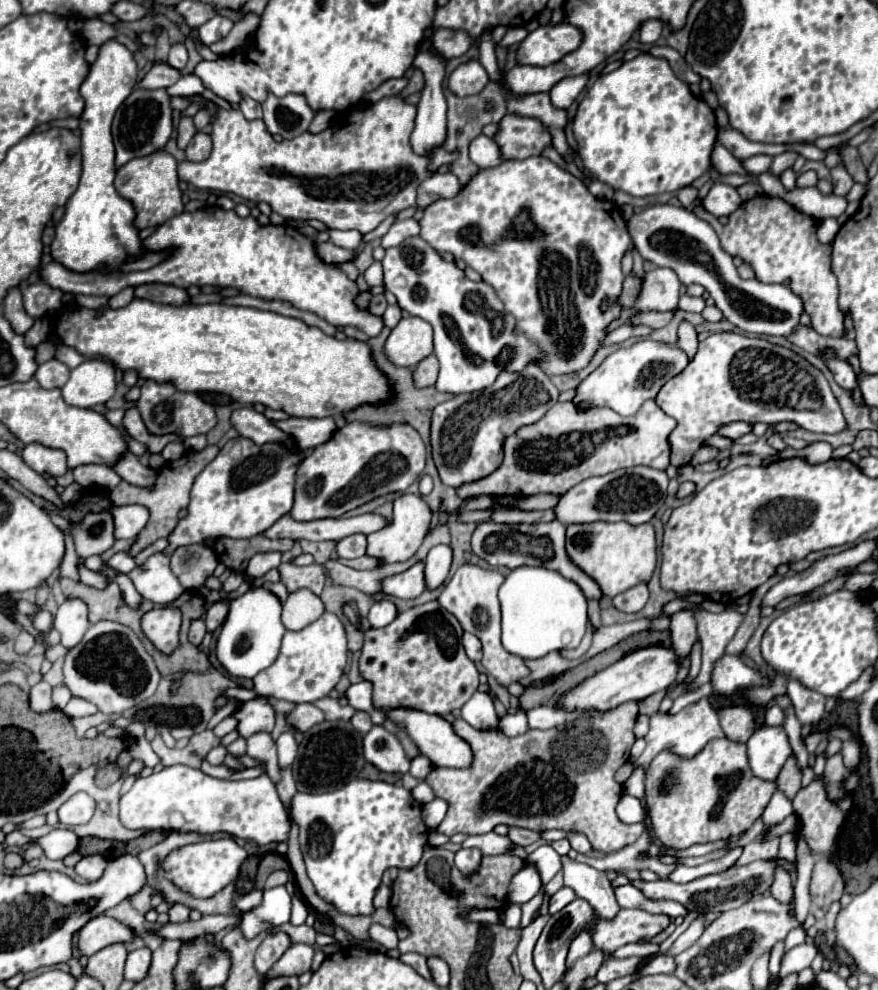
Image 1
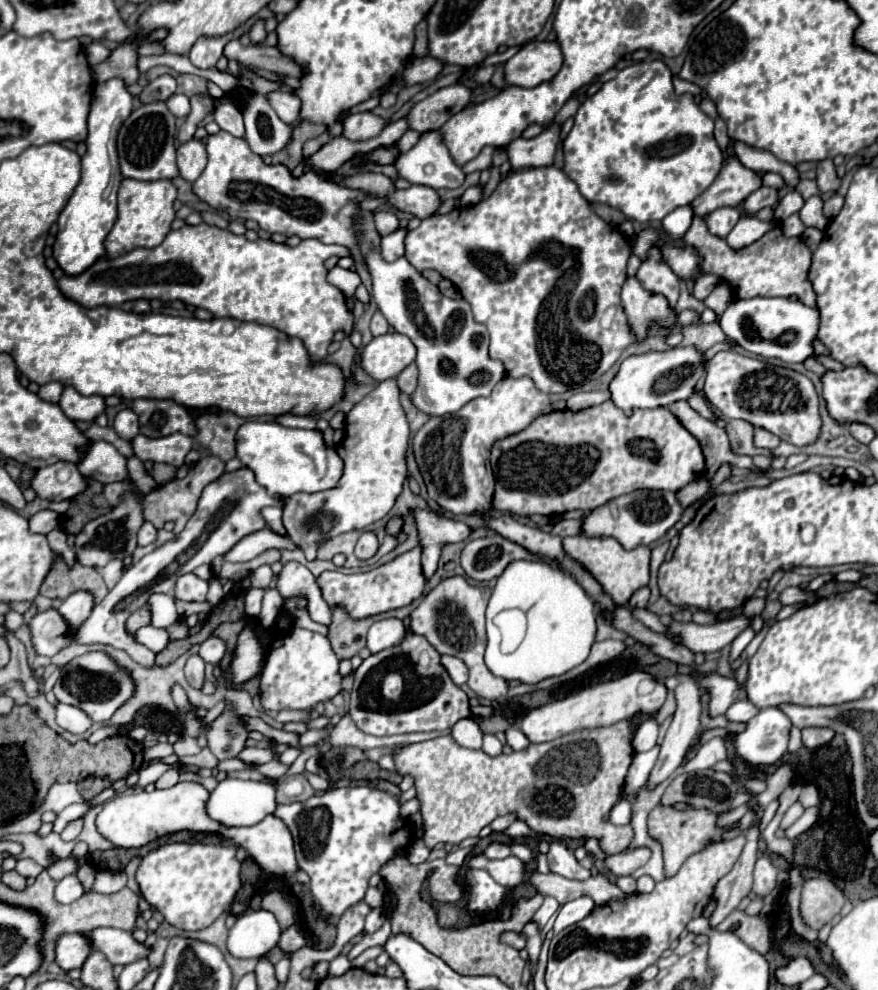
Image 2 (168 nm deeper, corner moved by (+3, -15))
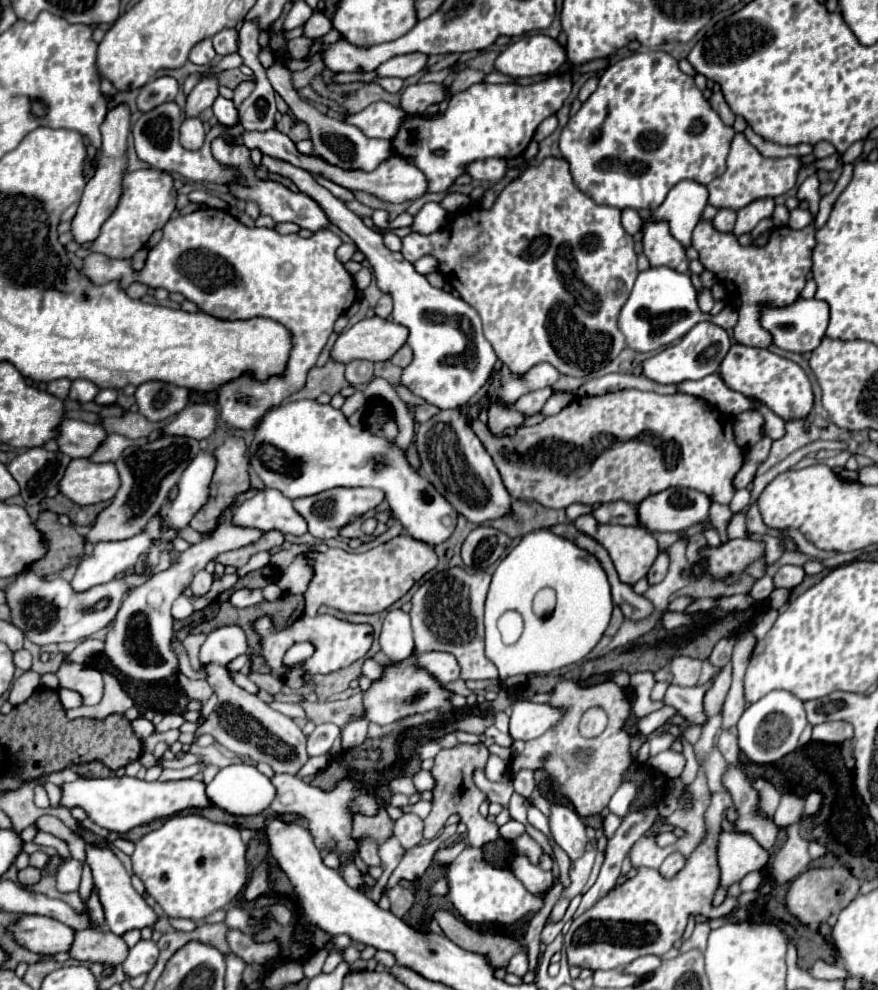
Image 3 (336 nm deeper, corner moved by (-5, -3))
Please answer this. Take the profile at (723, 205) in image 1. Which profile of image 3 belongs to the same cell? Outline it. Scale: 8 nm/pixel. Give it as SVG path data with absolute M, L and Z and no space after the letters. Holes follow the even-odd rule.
M721 208L713 218L713 226L721 232L731 232L735 226L735 220L737 220L737 212L733 212L731 208Z

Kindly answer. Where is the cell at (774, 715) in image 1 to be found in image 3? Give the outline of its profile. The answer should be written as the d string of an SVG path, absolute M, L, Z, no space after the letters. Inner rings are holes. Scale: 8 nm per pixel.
M773 690L767 696L763 696L759 702L751 704L741 720L737 722L739 730L739 748L743 754L755 762L755 764L771 764L781 760L785 754L793 752L797 748L797 740L807 726L803 702L795 698L791 692L785 690Z

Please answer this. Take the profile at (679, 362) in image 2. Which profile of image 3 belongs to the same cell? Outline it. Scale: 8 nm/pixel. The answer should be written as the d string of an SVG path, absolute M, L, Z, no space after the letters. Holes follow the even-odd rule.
M699 322L675 346L667 346L659 354L643 360L641 374L657 384L681 384L685 380L701 380L719 370L719 364L729 348L731 348L731 340L723 328L711 322Z

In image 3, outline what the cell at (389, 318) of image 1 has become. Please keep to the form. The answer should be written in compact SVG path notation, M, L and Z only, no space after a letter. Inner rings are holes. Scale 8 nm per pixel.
M383 294L375 306L375 314L381 316L381 318L389 318L391 316L391 310L393 310L393 302L387 294Z

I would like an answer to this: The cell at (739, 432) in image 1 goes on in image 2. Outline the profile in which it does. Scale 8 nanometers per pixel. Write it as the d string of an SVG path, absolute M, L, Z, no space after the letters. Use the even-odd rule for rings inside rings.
M679 400L667 406L677 420L699 440L703 452L705 452L705 462L707 462L707 470L705 476L713 476L713 472L723 463L729 463L732 466L753 470L756 474L763 473L763 470L749 463L749 460L742 460L741 456L731 452L731 442L729 436L725 432L725 428L713 424L711 420L703 418L701 414L697 414L687 400Z

